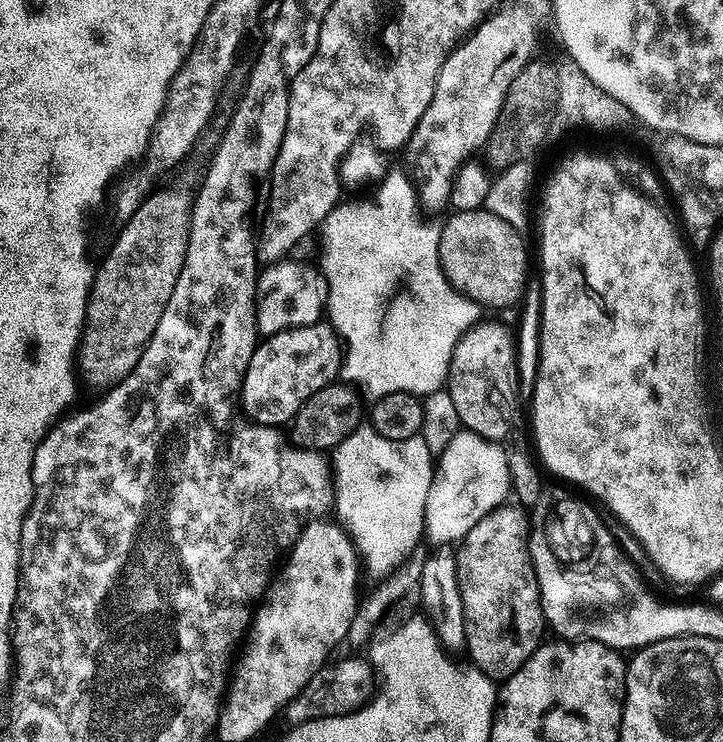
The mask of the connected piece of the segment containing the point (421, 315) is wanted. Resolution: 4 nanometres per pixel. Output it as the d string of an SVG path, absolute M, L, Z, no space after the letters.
M395 170L389 171L378 186L380 193L376 196L376 204L347 204L347 202L341 202L330 210L330 214L322 221L318 229L321 252L318 268L324 280L328 283L326 316L332 327L336 329L337 336L346 345L342 352L343 379L356 386L361 386L360 384L392 384L395 382L396 376L400 380L406 379L407 376L447 377L448 367L452 361L456 344L470 329L475 328L481 319L481 307L452 289L451 284L445 279L443 269L439 264L440 228L434 226L433 229L430 229L416 221L414 216L415 189L412 187L409 177L405 173L404 176L400 172L395 172Z

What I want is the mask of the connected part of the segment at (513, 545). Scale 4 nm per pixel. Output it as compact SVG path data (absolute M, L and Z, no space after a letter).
M508 507L486 514L454 552L464 611L466 655L476 663L475 671L492 682L510 679L536 653L546 633L536 571L528 549L530 516L520 508Z

